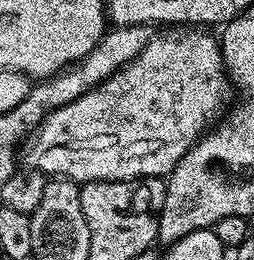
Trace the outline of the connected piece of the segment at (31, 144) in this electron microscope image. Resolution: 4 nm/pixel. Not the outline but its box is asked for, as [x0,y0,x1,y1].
[21,31,228,183]

